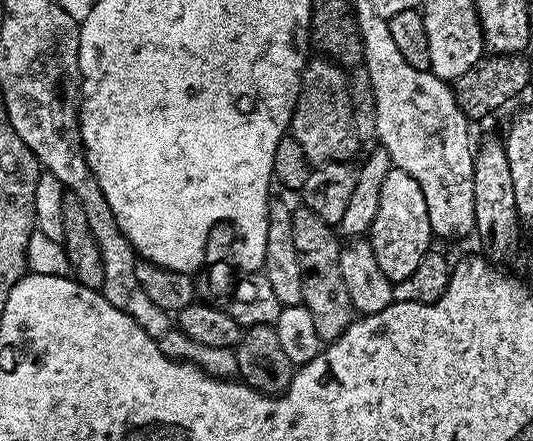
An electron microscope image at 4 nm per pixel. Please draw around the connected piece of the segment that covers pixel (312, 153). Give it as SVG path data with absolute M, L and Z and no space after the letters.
M312 58L304 65L296 105L292 111L290 134L298 146L302 146L308 163L313 166L355 161L356 151L362 148L362 141L356 137L354 130L348 77L345 69L327 58Z

